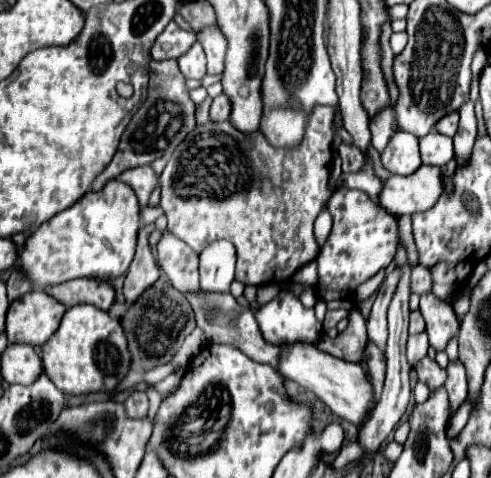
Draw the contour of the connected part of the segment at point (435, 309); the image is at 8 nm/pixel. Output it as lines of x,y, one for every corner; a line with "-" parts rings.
432,292
420,296
420,312
426,320
426,330
430,338
430,346
436,350
446,350
450,338
458,334
460,320
446,300
438,300

